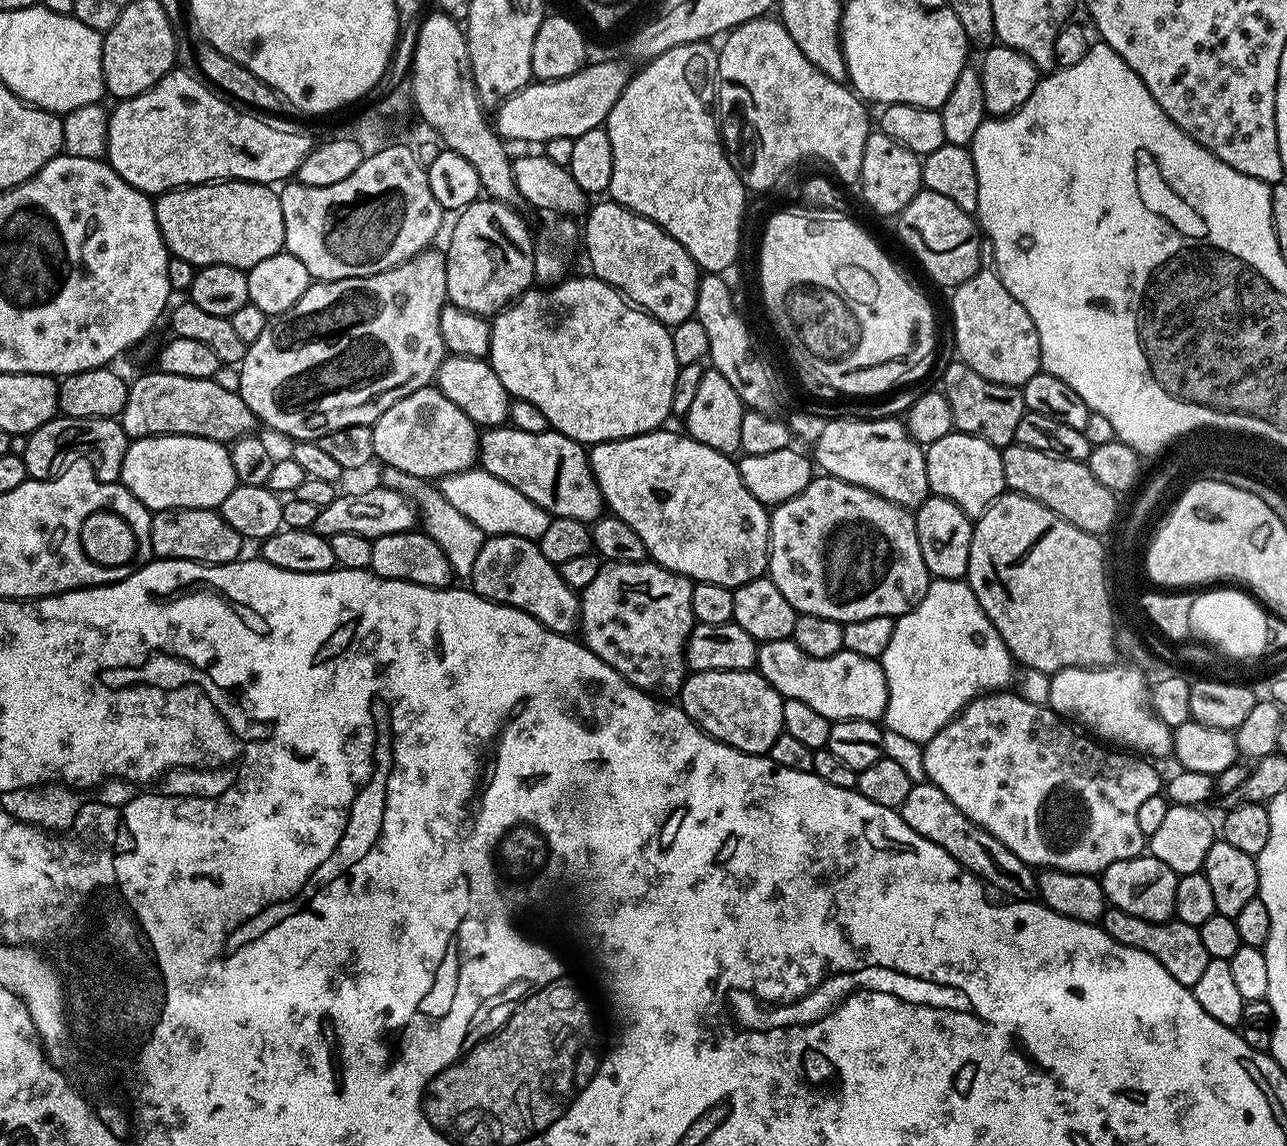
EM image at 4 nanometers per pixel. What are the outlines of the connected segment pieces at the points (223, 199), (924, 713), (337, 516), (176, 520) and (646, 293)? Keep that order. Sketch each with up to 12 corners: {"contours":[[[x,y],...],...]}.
{"contours":[[[275,187],[161,192],[169,253],[247,270],[284,251]],[[933,579],[882,663],[891,735],[927,744],[1014,661],[964,580]],[[387,486],[337,495],[312,531],[373,541],[413,531],[418,509]],[[215,508],[150,522],[153,557],[232,564],[245,537]],[[587,209],[591,275],[665,326],[693,319],[702,275],[653,220]]]}

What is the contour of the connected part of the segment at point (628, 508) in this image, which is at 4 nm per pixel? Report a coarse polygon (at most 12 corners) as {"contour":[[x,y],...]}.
{"contour":[[657,430],[591,445],[648,556],[733,590],[769,509],[731,455]]}

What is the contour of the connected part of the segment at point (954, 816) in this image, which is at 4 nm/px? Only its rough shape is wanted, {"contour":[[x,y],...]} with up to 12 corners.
{"contour":[[927,782],[898,811],[989,889],[1039,895],[1037,873]]}

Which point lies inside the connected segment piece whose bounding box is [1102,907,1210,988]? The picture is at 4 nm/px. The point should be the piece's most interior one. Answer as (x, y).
(1176, 944)

